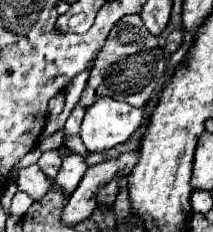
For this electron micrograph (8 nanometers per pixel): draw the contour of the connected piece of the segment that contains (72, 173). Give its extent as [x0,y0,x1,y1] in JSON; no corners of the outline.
[55,151,87,195]

